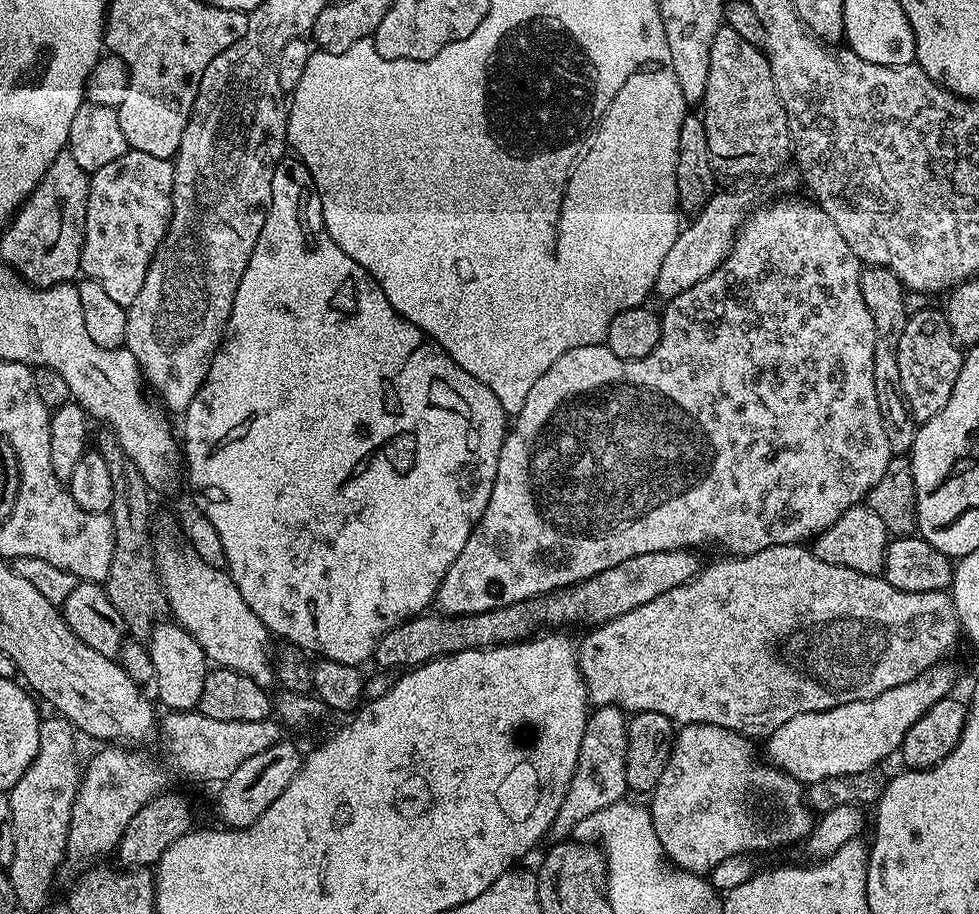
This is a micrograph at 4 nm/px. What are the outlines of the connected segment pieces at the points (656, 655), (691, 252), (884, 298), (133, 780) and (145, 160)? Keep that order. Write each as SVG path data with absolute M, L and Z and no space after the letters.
M783 544L782 546L770 546L766 550L758 550L749 556L733 556L729 555L728 560L720 560L717 564L701 567L700 573L690 582L686 582L682 586L678 586L678 590L670 590L667 594L658 594L658 598L654 598L654 602L646 602L646 606L638 606L638 610L630 610L630 614L622 614L613 620L607 620L605 624L593 627L592 632L584 641L579 641L578 651L576 653L576 661L580 663L580 672L584 676L584 684L588 687L589 701L595 707L602 708L615 704L616 707L624 709L625 713L635 714L638 712L657 712L666 718L670 718L673 725L683 726L686 724L709 724L710 726L722 726L731 732L739 732L740 735L749 738L767 738L772 735L774 730L778 730L778 726L782 726L782 722L790 722L790 718L798 718L798 714L806 714L807 712L821 712L822 710L830 710L834 706L842 706L846 702L858 702L866 698L874 698L878 694L882 694L886 690L890 690L894 686L900 686L906 682L910 682L914 678L918 678L918 674L922 674L927 668L932 668L935 664L941 663L945 659L944 656L956 644L956 639L961 639L962 629L960 619L956 617L956 611L952 605L952 597L947 591L943 592L911 592L910 590L898 590L898 586L890 586L890 582L884 579L883 575L871 576L870 574L858 574L858 570L850 570L846 566L830 566L830 562L822 562L822 558L818 558L812 553L811 547L804 544Z
M718 190L704 203L692 225L681 227L678 238L674 238L674 246L662 258L662 266L658 270L658 278L654 289L661 301L667 302L678 298L682 290L690 290L690 286L702 282L706 274L710 274L728 256L728 251L736 241L736 234L743 226L750 211L748 200L740 192L724 192Z
M875 266L861 267L860 285L866 310L870 310L870 318L874 318L874 386L878 390L878 410L882 414L882 426L886 426L886 442L890 442L890 450L894 454L908 454L912 450L917 425L904 402L904 393L900 391L896 357L896 343L902 326L906 326L910 315L904 301L906 289L890 269Z
M124 746L101 748L104 749L94 753L82 768L70 818L68 854L62 866L64 874L79 875L87 866L95 865L99 856L115 853L126 826L130 826L130 818L166 788L163 770L150 757L140 752L127 752Z
M129 150L122 158L91 173L80 270L106 289L113 302L132 304L138 290L142 290L142 282L146 282L146 272L172 217L175 169L172 160Z

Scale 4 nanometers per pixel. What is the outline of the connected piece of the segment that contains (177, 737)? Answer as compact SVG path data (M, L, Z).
M198 710L190 712L167 713L168 717L161 719L158 724L158 736L164 743L164 752L168 755L168 760L184 776L197 776L200 780L216 780L223 782L242 766L254 754L262 754L262 750L270 750L282 738L282 728L275 719L259 720L258 722L222 722L218 718L206 718Z

